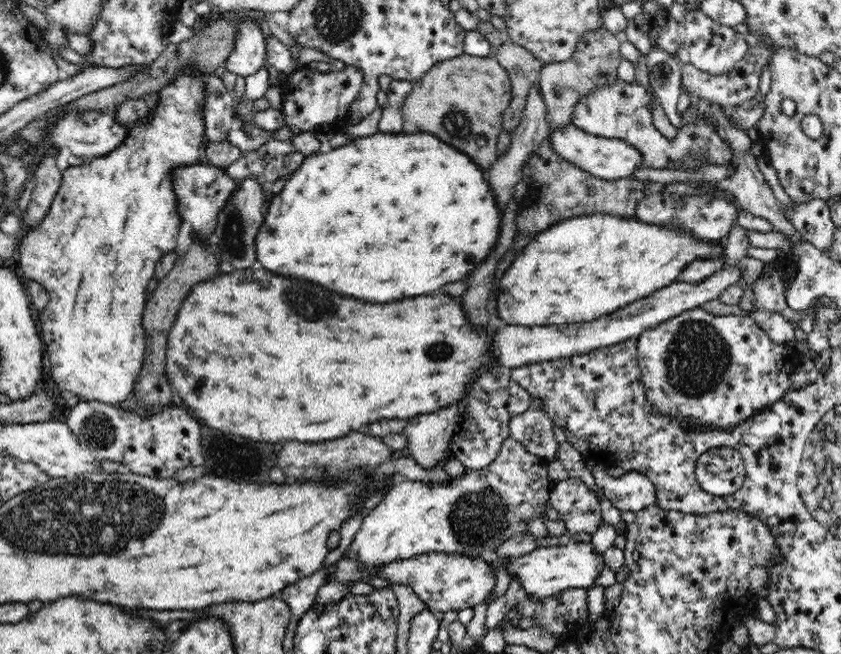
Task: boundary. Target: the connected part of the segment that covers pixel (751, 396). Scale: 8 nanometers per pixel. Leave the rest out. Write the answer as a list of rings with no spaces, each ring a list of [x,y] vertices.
[[[696,308],[661,322],[654,329],[642,332],[637,339],[638,366],[646,387],[648,403],[664,416],[677,418],[685,427],[702,430],[734,430],[744,420],[771,408],[782,394],[792,390],[790,376],[805,358],[794,344],[775,344],[748,315],[713,315]]]

